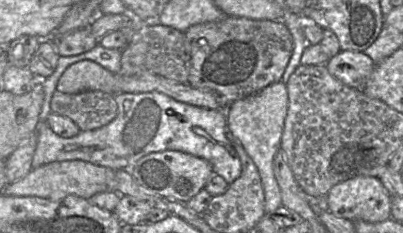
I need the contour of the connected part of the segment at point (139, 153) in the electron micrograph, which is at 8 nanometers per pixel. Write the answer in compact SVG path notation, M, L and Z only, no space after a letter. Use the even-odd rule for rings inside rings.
M156 91L145 93L117 93L115 101L118 113L109 124L94 130L80 131L76 136L63 138L57 135L46 122L39 121L37 127L37 146L32 160L32 168L42 165L79 160L94 165L108 167L113 170L131 167L142 157L156 152L173 150L194 155L207 160L213 167L214 174L223 177L231 184L241 175L242 165L240 158L228 136L226 109L205 109L189 105Z

